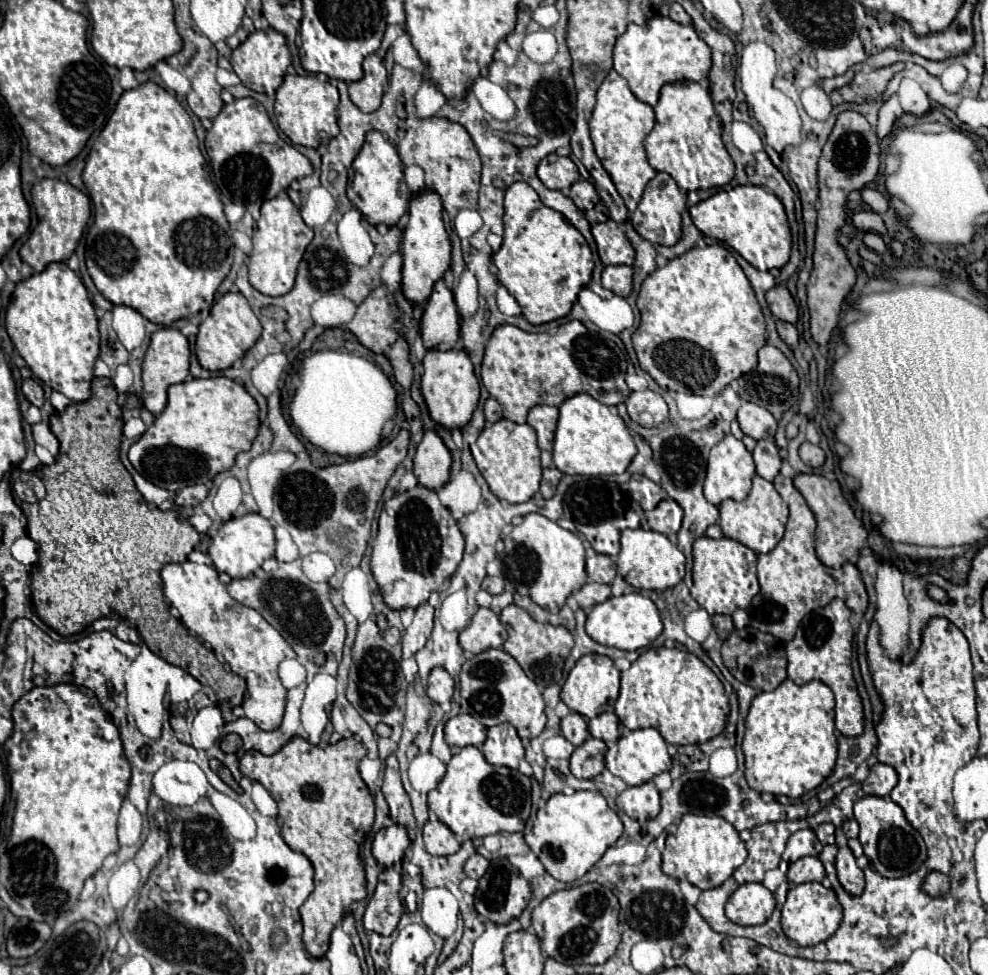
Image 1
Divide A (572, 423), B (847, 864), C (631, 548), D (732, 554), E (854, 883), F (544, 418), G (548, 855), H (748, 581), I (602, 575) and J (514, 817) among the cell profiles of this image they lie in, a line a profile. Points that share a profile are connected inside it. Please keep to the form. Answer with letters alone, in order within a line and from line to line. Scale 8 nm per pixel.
A
B E
C
D H
F
G
I
J

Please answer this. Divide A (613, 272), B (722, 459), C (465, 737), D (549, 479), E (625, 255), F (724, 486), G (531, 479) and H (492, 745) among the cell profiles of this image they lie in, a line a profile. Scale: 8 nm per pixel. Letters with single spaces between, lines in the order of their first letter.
A
B F
C
D
E
G
H

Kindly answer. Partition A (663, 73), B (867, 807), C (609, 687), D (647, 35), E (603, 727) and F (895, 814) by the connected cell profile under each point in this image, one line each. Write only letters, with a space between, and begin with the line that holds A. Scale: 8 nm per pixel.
A D
B F
C
E

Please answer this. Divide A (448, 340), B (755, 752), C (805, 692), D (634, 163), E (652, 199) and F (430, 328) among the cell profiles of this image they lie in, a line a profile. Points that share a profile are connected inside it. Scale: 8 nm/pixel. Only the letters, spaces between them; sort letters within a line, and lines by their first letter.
A F
B C
D
E

